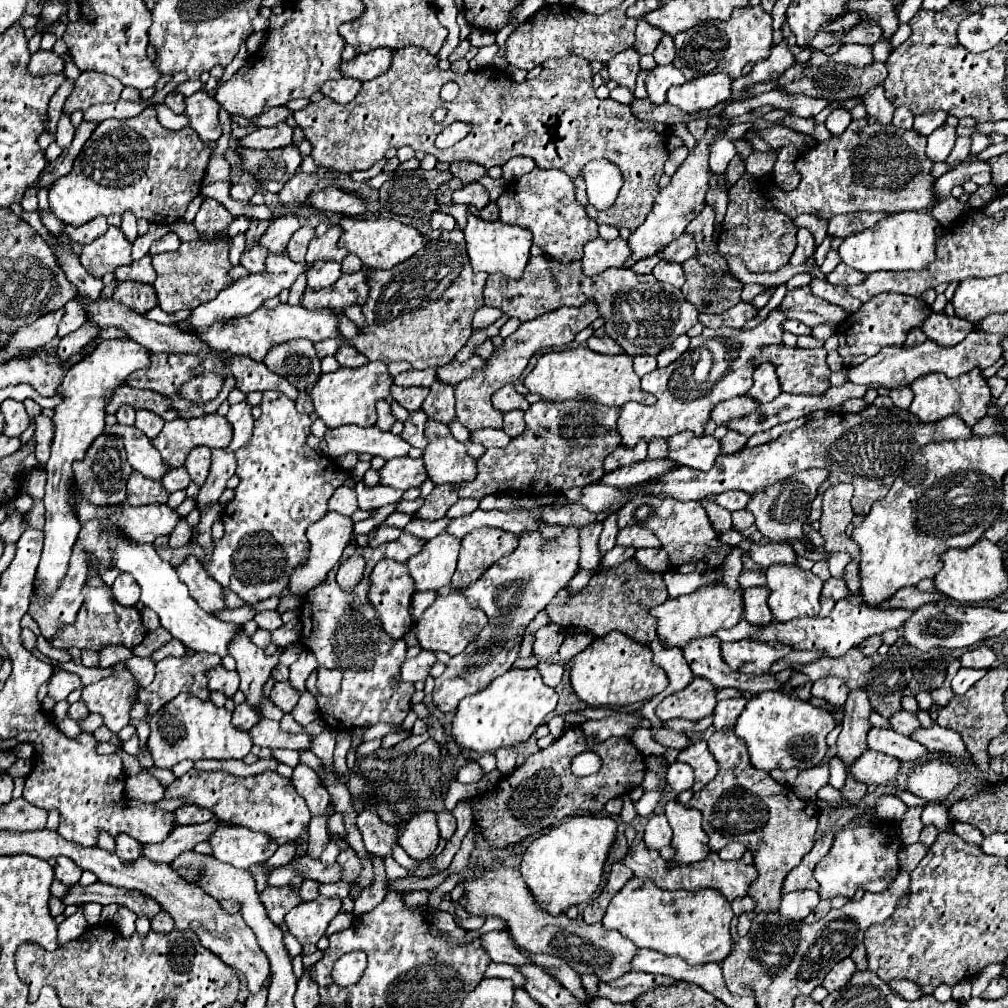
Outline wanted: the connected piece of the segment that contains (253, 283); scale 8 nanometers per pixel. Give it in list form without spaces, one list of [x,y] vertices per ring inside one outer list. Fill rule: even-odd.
[[[280,254],[280,256],[268,256],[266,258],[266,272],[264,274],[252,274],[252,276],[246,276],[246,278],[240,278],[236,280],[234,284],[230,284],[228,288],[224,288],[214,300],[208,300],[206,304],[200,304],[198,308],[194,308],[190,312],[190,316],[186,318],[186,330],[200,330],[200,328],[210,328],[212,324],[216,322],[230,322],[230,320],[236,320],[238,316],[246,316],[250,312],[254,312],[256,308],[260,308],[264,304],[264,300],[272,298],[272,296],[278,296],[284,288],[290,288],[292,282],[308,270],[308,264],[296,264],[292,262],[288,256]]]

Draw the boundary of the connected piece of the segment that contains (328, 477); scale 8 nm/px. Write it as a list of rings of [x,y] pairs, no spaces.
[[[268,390],[264,392],[260,406],[262,416],[254,422],[254,434],[250,442],[236,450],[236,476],[240,478],[240,484],[234,490],[234,500],[224,508],[224,538],[214,542],[214,554],[210,560],[204,560],[204,554],[200,554],[208,574],[224,588],[236,592],[248,604],[266,600],[270,596],[280,596],[284,590],[288,590],[292,572],[306,562],[310,550],[306,528],[328,512],[330,496],[338,486],[344,484],[346,478],[346,472],[340,470],[332,458],[308,448],[306,436],[310,434],[312,420],[306,414],[300,414],[288,396]]]

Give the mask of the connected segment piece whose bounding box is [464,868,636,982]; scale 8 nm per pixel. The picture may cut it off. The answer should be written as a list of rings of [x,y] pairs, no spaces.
[[[488,870],[484,876],[464,882],[464,892],[468,896],[466,910],[470,914],[494,914],[504,918],[516,944],[528,952],[544,952],[562,958],[578,974],[596,974],[602,982],[616,980],[630,972],[630,960],[636,954],[636,946],[626,940],[626,936],[606,930],[602,924],[584,924],[582,918],[572,920],[566,916],[566,912],[562,912],[562,916],[550,916],[548,912],[542,912],[542,908],[534,904],[534,896],[530,888],[526,888],[526,882],[518,870]]]

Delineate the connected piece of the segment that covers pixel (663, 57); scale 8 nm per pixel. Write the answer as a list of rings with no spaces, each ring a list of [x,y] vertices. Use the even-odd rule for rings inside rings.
[[[668,34],[662,36],[662,40],[660,40],[658,48],[652,52],[652,56],[654,56],[656,64],[672,64],[672,60],[674,60],[674,42]]]

